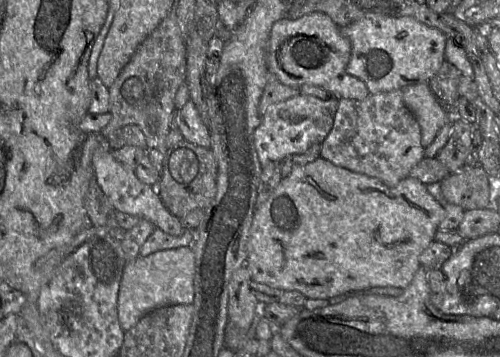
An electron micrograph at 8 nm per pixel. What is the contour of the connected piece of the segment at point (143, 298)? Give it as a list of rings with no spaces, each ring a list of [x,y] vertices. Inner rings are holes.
[[[190,247],[159,250],[128,261],[121,278],[117,312],[124,332],[145,314],[164,306],[192,304],[194,301],[195,256]]]

